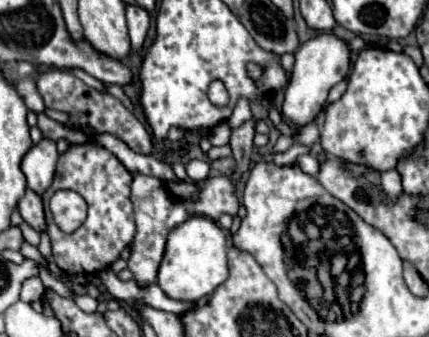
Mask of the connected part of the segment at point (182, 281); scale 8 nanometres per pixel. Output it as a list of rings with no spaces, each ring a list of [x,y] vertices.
[[[190,217],[176,227],[166,243],[166,251],[158,269],[158,285],[176,301],[198,301],[214,293],[214,289],[228,277],[226,267],[226,237],[222,229],[208,217]]]

